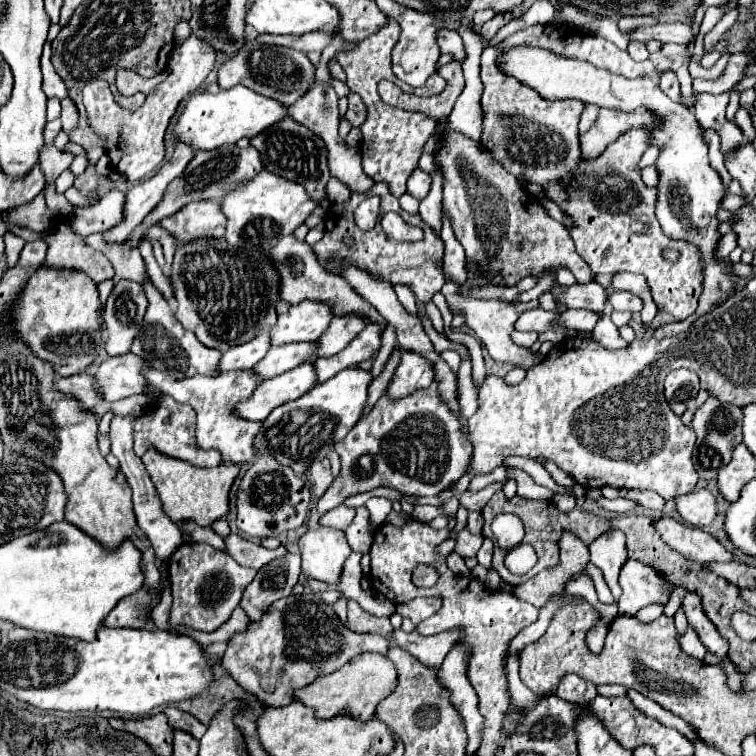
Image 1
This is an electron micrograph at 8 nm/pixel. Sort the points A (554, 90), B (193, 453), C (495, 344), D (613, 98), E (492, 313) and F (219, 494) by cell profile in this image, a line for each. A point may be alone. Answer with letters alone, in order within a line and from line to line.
A D
B
C E
F

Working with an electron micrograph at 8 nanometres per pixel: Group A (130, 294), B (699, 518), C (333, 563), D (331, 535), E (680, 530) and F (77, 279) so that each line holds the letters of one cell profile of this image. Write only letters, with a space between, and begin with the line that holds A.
A
B
C D
E
F

